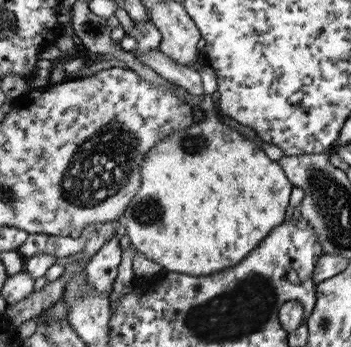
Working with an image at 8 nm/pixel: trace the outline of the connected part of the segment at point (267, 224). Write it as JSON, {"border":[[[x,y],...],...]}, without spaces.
{"border":[[[210,115],[206,120],[193,123],[189,127],[177,131],[175,135],[168,135],[161,140],[158,145],[151,149],[142,163],[143,166],[143,189],[139,188],[139,197],[131,200],[131,209],[126,209],[127,213],[121,216],[123,226],[126,229],[126,236],[130,239],[137,252],[140,252],[147,259],[152,259],[155,263],[162,265],[167,272],[185,273],[187,275],[211,275],[221,269],[227,269],[235,263],[239,263],[249,251],[257,249],[259,241],[267,237],[275,228],[279,227],[285,219],[285,209],[289,207],[289,195],[291,195],[291,181],[286,176],[285,170],[278,161],[271,160],[262,150],[261,146],[241,134],[237,129],[225,124],[220,116]]]}

